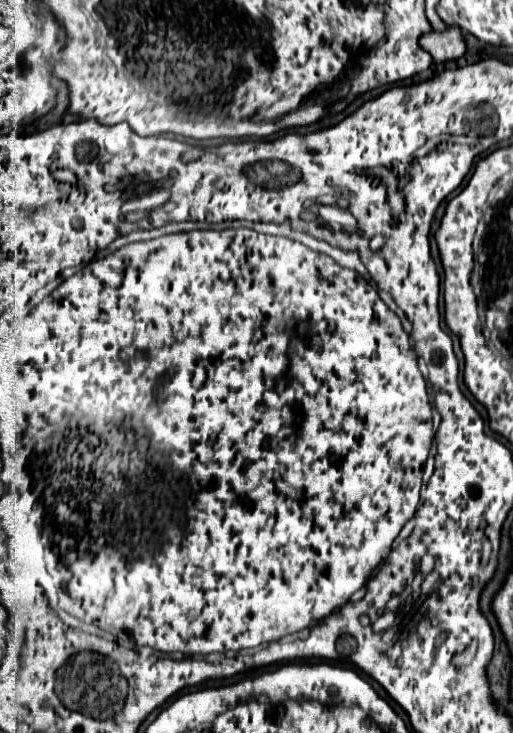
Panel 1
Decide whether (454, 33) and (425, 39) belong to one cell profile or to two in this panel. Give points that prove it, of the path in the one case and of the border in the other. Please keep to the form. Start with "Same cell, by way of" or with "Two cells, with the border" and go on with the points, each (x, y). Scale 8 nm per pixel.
Same cell, by way of (439, 39)

